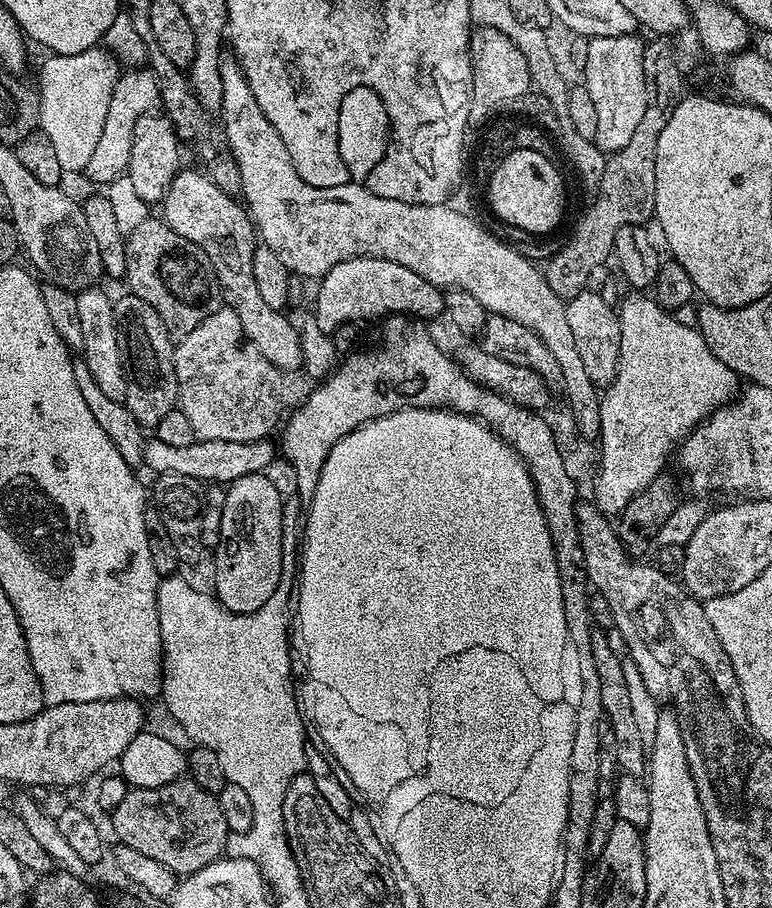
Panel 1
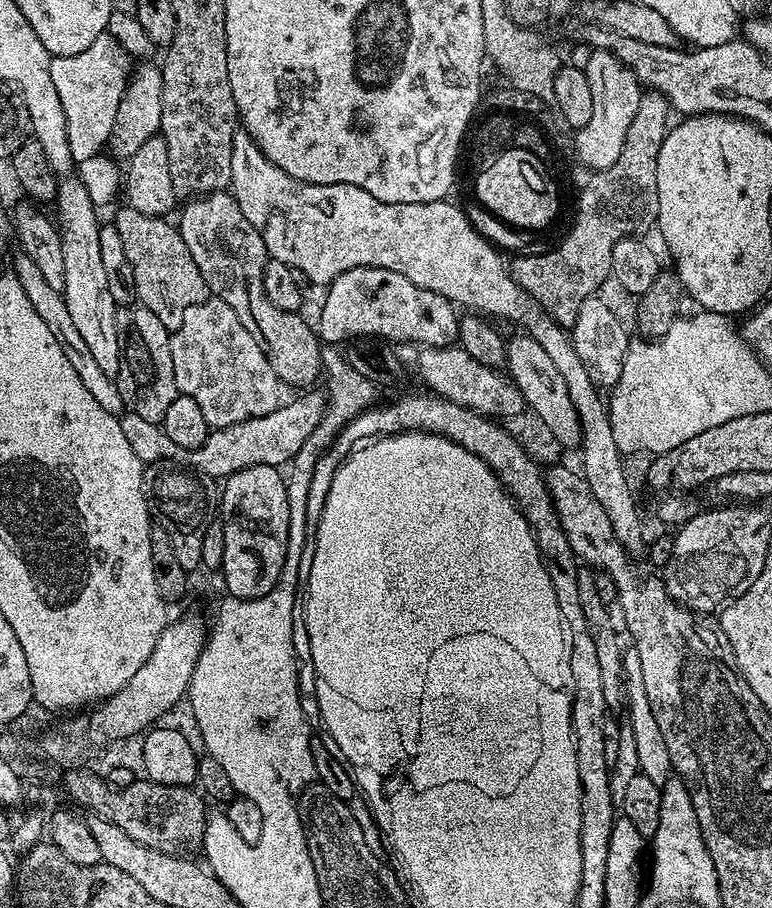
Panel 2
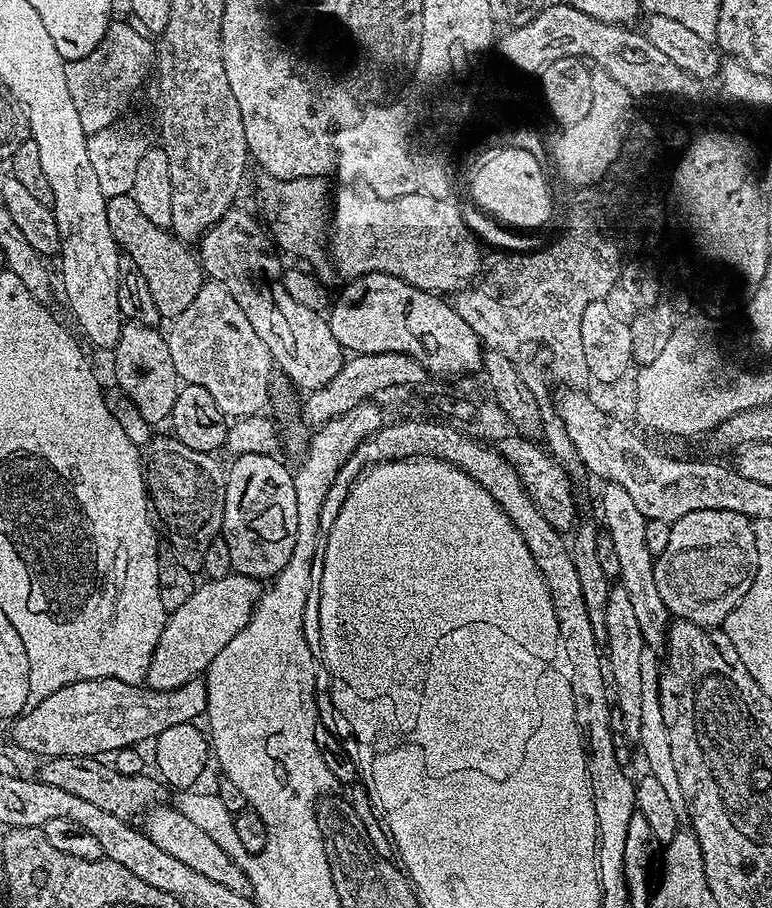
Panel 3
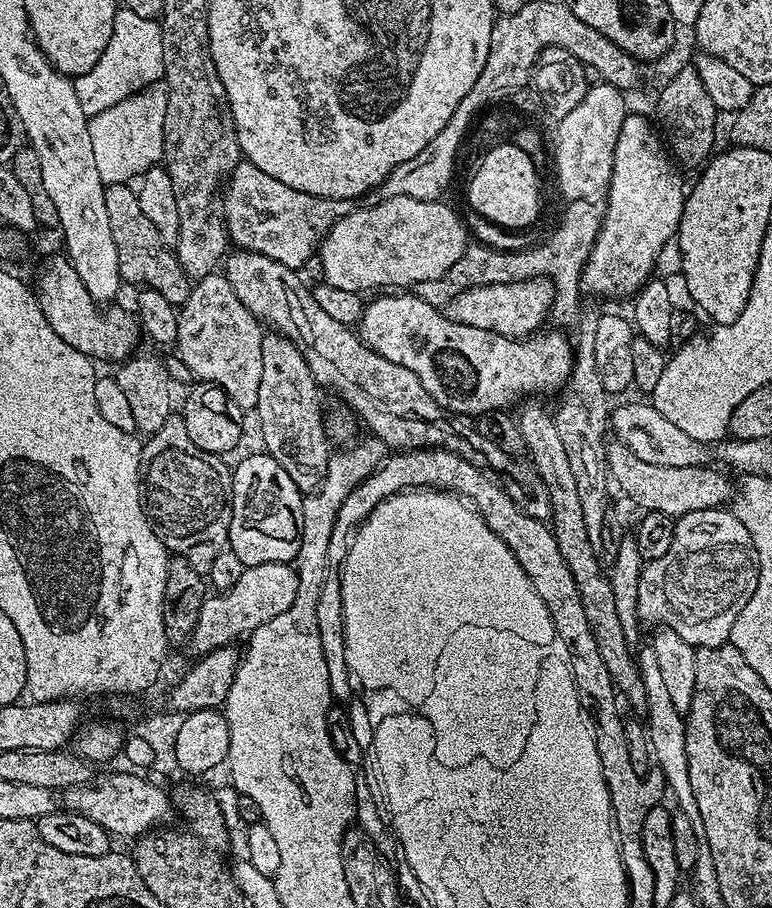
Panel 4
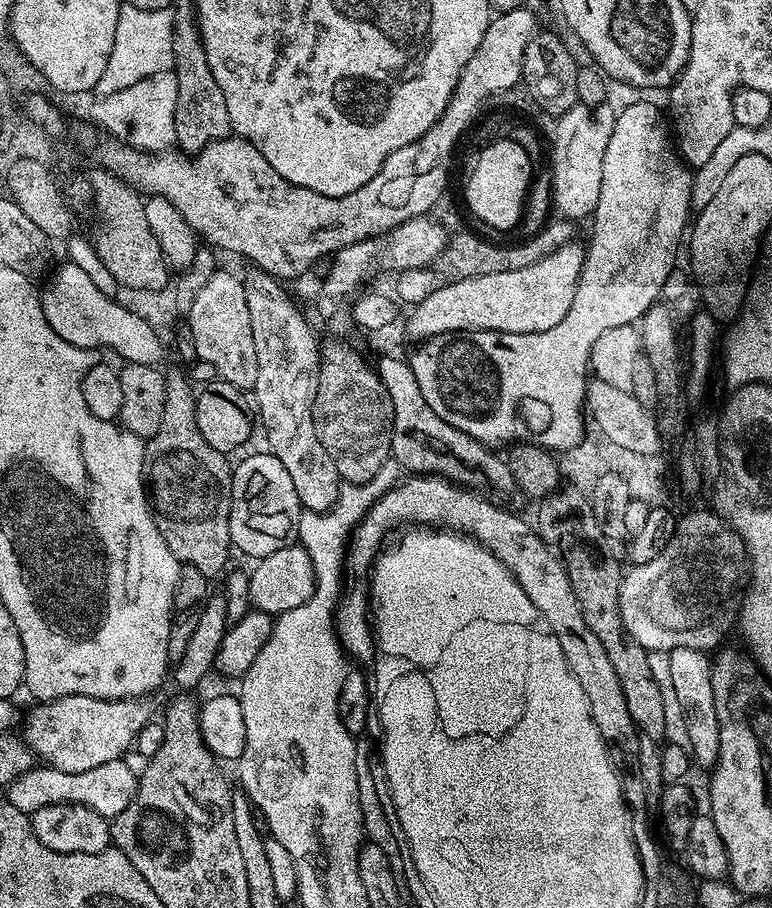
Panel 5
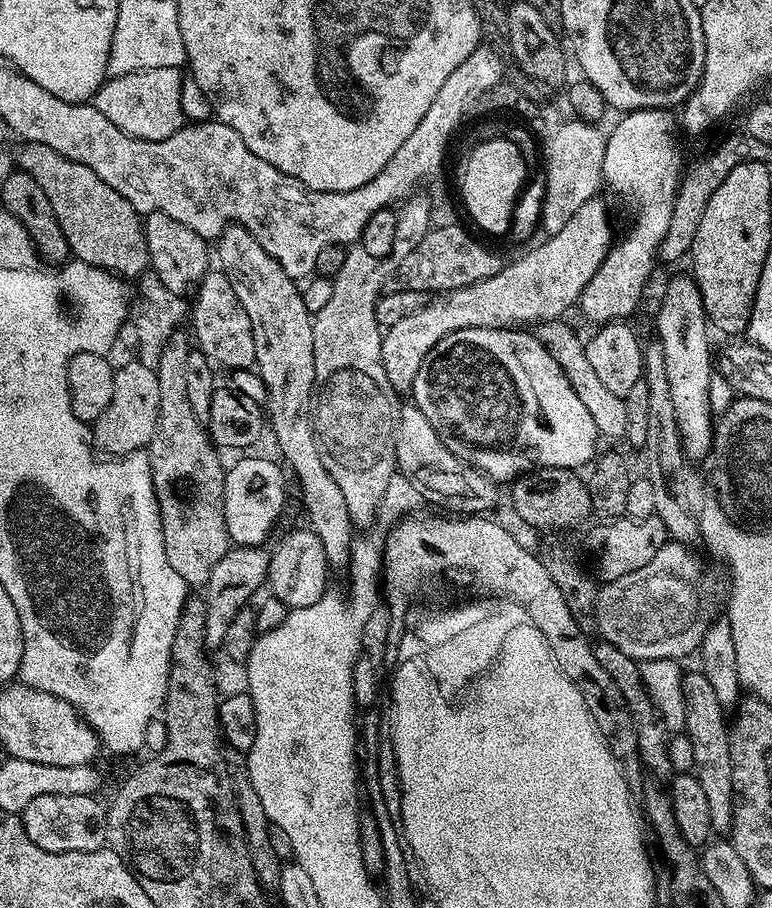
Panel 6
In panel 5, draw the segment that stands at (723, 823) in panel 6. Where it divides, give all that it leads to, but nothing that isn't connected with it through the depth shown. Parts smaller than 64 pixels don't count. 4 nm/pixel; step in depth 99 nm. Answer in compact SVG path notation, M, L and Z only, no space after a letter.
M676 648L667 653L670 666L670 686L674 690L674 698L678 698L678 710L686 722L686 748L691 759L704 770L711 769L718 756L718 722L714 710L712 694L712 667L707 651L698 648Z

